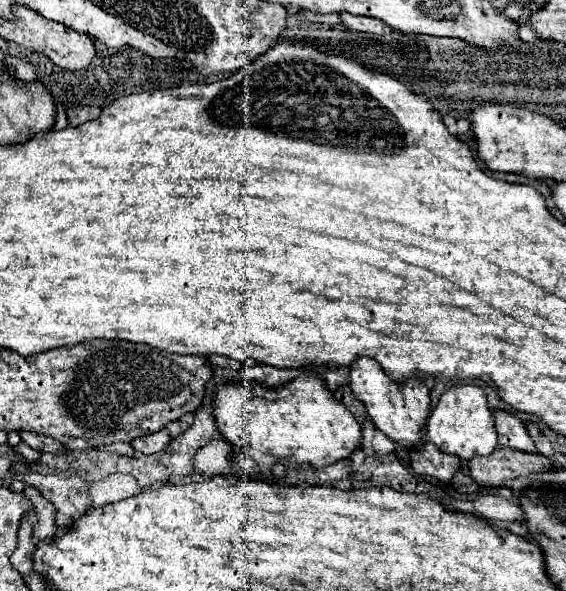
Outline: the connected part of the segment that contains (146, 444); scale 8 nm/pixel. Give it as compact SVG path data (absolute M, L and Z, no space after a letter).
M163 428L163 430L159 430L157 434L149 434L149 436L145 436L145 438L133 440L131 446L133 446L137 452L141 452L141 454L155 454L155 452L165 450L167 444L169 444L169 440L171 440L169 430Z

